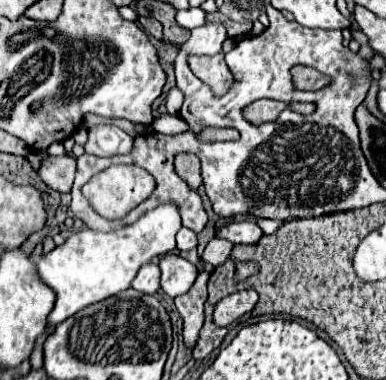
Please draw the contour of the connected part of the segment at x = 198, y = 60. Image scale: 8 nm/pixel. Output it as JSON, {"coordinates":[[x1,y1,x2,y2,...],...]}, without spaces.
{"coordinates":[[227,38,223,42,223,50,215,56,189,56,187,64,191,68,191,72,205,82,207,86,213,88,215,94,225,94,227,86,231,86,231,72,227,70,227,64,223,60,223,56,235,46,235,42,231,38]]}

